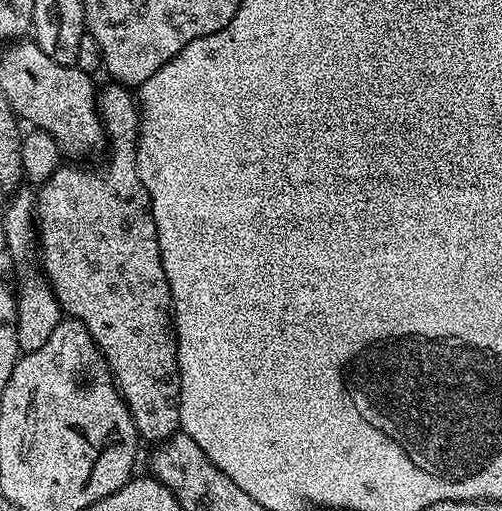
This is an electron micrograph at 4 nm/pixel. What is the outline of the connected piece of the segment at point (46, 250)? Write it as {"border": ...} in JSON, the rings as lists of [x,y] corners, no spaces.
{"border":[[[110,85],[110,88],[105,92],[104,90],[100,95],[100,114],[102,116],[102,122],[106,128],[106,134],[108,136],[108,148],[110,147],[110,156],[106,159],[106,164],[103,167],[66,167],[66,165],[59,165],[54,170],[52,175],[44,180],[36,191],[36,239],[40,244],[40,255],[42,251],[42,267],[46,279],[50,282],[50,287],[54,291],[54,296],[57,297],[58,303],[62,306],[63,312],[69,318],[78,319],[88,329],[88,333],[96,341],[96,345],[102,351],[102,355],[106,359],[107,365],[110,367],[111,373],[114,374],[114,384],[118,386],[118,392],[122,394],[122,400],[126,403],[126,408],[130,410],[130,416],[132,421],[136,425],[139,436],[143,440],[146,439],[150,442],[150,445],[157,445],[165,440],[171,439],[180,431],[180,409],[178,408],[178,398],[180,397],[180,377],[178,376],[178,340],[174,333],[174,313],[172,310],[172,304],[170,302],[170,286],[168,285],[168,277],[164,273],[164,265],[162,264],[162,258],[160,257],[160,245],[158,244],[158,234],[156,233],[156,225],[154,224],[154,218],[150,212],[150,198],[148,197],[148,189],[144,189],[144,181],[140,181],[140,173],[138,172],[138,166],[136,165],[136,153],[138,152],[138,125],[140,122],[140,108],[135,95],[135,92],[131,88],[125,85]]]}

